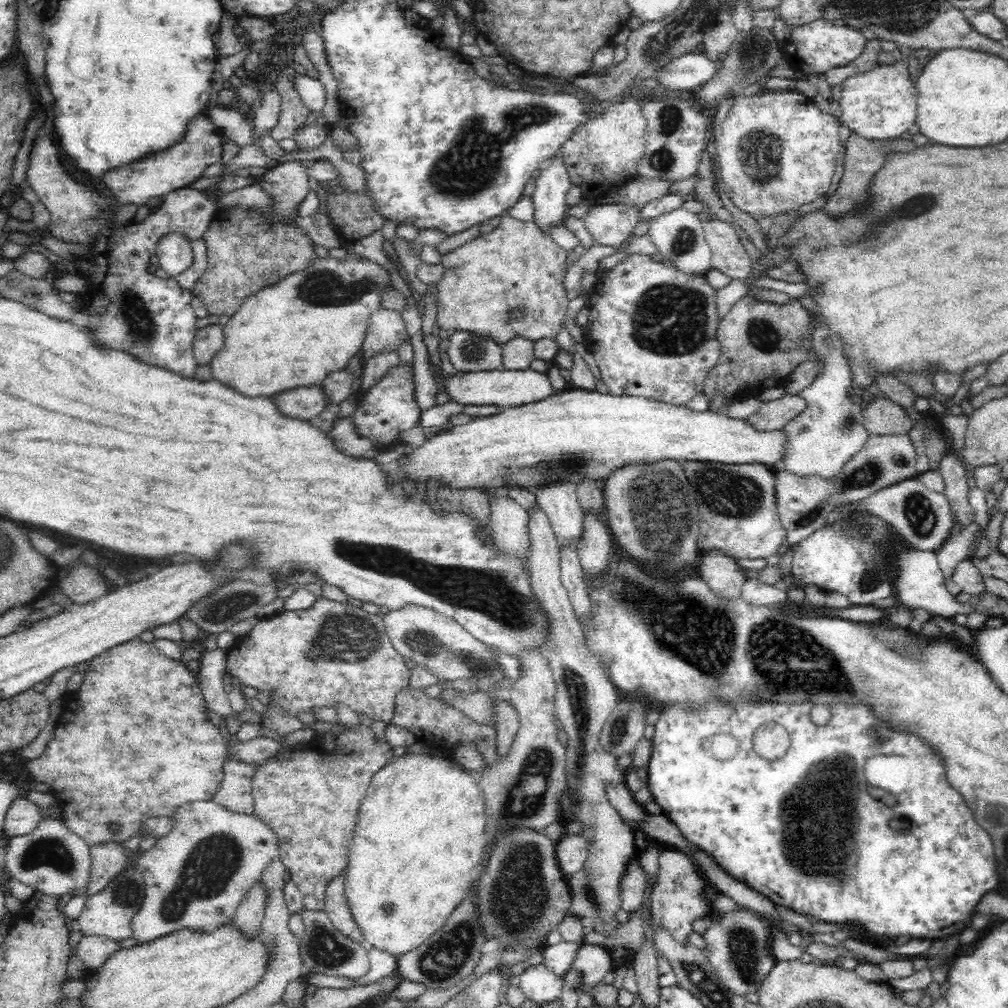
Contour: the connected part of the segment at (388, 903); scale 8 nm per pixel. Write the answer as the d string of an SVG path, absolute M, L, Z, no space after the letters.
M406 753L371 778L348 847L344 892L368 947L400 957L424 945L468 894L486 838L485 798L461 765Z

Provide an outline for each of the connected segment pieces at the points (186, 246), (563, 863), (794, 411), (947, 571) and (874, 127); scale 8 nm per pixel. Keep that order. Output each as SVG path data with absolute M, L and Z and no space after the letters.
M170 233L162 237L156 246L155 254L160 268L173 278L184 272L193 261L191 241L186 240L180 233Z
M580 835L562 837L555 843L555 853L560 870L568 877L584 866L587 845Z
M785 394L776 400L763 402L745 422L757 433L772 433L774 430L782 430L785 423L804 410L804 405L804 399L800 394Z
M975 522L965 526L960 532L951 534L936 551L939 568L946 579L951 578L957 565L967 560L969 551L974 550L971 546L977 530L978 525Z
M906 64L880 66L866 74L856 74L841 84L841 124L866 139L887 140L908 136L915 128L917 96Z

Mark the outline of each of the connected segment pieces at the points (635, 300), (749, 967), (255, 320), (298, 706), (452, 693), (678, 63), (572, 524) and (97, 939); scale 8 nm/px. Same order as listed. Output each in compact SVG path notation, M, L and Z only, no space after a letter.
M630 254L623 258L614 268L600 276L594 291L589 294L586 306L588 307L588 322L585 328L583 344L595 358L600 370L601 380L608 387L611 395L644 397L658 402L684 406L688 400L703 390L706 375L718 362L721 353L721 346L716 336L717 326L721 320L717 315L716 291L709 285L704 275L684 274L672 264L653 261L650 255Z
M749 910L721 913L720 915L713 913L712 916L714 916L715 924L708 928L702 934L702 937L706 941L706 945L708 945L708 951L705 950L705 952L707 952L708 961L711 963L713 970L730 991L742 996L750 994L750 992L756 993L760 990L762 980L776 966L776 960L770 954L770 936L772 936L773 924L768 920L760 920L758 914L749 912Z
M314 258L304 270L245 298L236 314L222 326L224 344L208 364L213 379L250 398L273 397L280 391L321 385L330 373L346 369L350 359L360 354L370 315L382 307L379 296L393 286L389 278L386 269L366 258Z
M322 597L316 599L314 606L308 610L289 610L281 611L277 615L271 615L263 618L259 618L252 630L245 636L240 638L238 645L232 647L227 651L226 655L226 666L227 672L238 678L241 684L244 686L253 686L261 691L270 691L270 698L268 705L278 705L286 711L286 713L297 717L297 714L302 711L314 713L314 707L333 707L336 708L338 704L346 704L349 706L357 715L366 714L372 720L381 720L387 725L391 724L393 717L393 706L396 703L396 696L400 691L404 690L409 684L409 676L411 670L404 663L404 657L395 649L392 645L391 639L388 638L387 631L385 630L385 624L383 623L383 617L380 614L374 615L369 614L363 609L353 606L348 603L340 603Z
M448 688L442 691L440 698L451 700L454 706L468 714L471 719L495 726L495 722L493 722L494 700L491 695L482 691L474 691L473 694L468 694Z
M701 52L686 53L673 58L664 68L656 71L656 80L671 90L698 90L717 74L714 61Z
M560 483L551 485L545 489L538 488L534 491L537 504L548 515L554 536L557 540L557 546L560 552L563 552L567 546L577 546L584 532L584 513L578 502L576 485L572 483Z
M83 936L80 938L73 954L78 956L87 970L102 968L108 956L114 954L120 947L117 942L106 936Z

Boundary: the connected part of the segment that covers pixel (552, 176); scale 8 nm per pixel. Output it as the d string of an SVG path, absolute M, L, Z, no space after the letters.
M562 155L551 158L532 184L535 190L531 199L534 205L534 222L547 235L554 235L556 226L564 226L567 218L566 193L571 186L570 175Z

